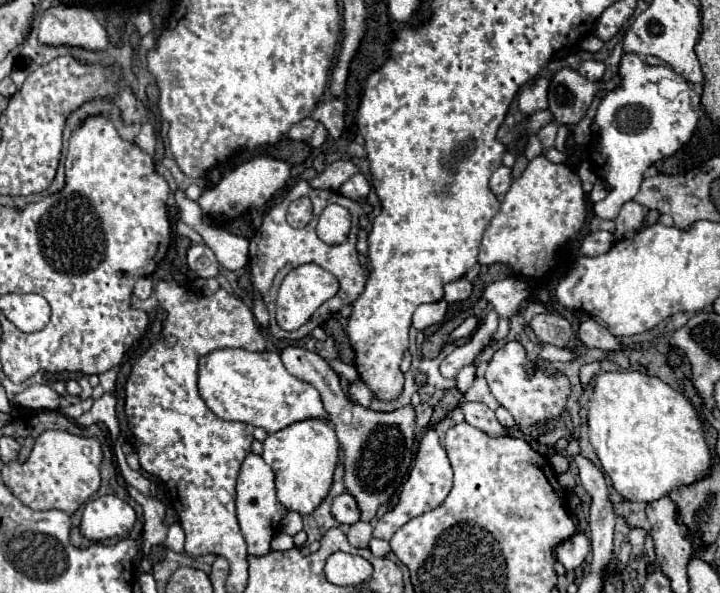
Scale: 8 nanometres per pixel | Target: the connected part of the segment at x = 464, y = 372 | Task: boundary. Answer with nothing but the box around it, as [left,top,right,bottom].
[455,365,475,395]

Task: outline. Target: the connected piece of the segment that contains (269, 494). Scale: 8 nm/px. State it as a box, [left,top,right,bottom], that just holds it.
[237,453,287,555]

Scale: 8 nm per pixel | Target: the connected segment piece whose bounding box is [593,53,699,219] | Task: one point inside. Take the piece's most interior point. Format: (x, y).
(653, 111)

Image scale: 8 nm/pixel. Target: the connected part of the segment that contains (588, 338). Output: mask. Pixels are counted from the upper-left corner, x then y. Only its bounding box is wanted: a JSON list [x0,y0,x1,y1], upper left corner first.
[579,319,621,351]

